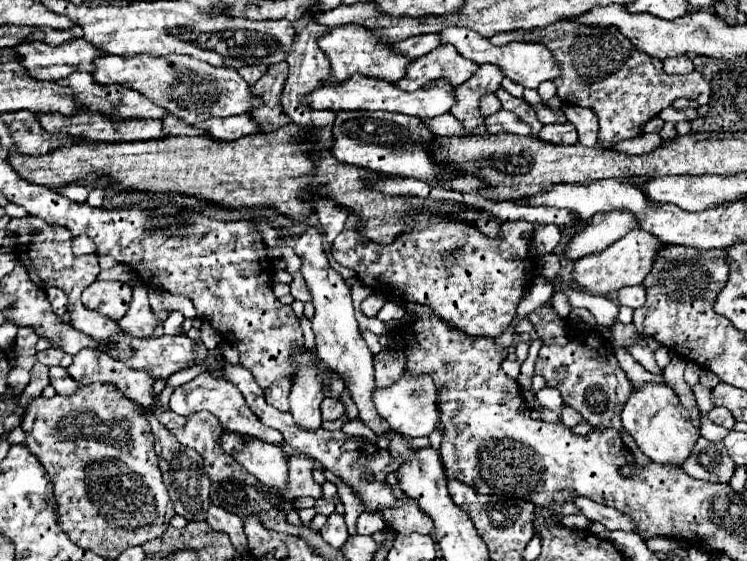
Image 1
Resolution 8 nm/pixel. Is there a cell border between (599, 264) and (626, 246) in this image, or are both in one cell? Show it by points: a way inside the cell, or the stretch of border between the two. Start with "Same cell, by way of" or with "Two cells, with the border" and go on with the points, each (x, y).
Same cell, by way of (617, 264)

